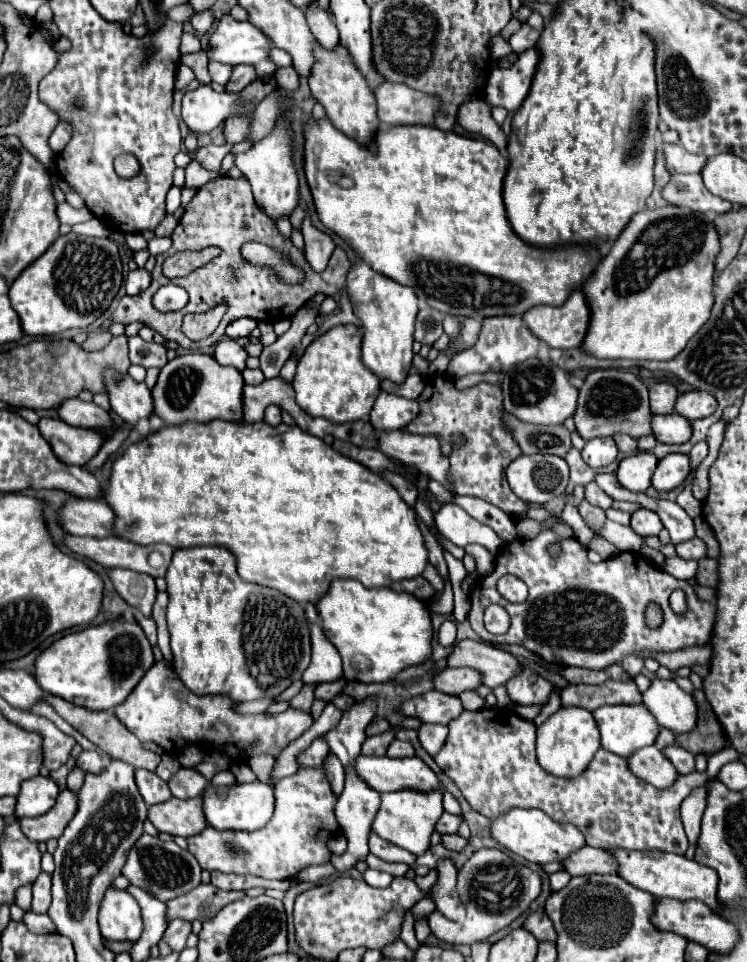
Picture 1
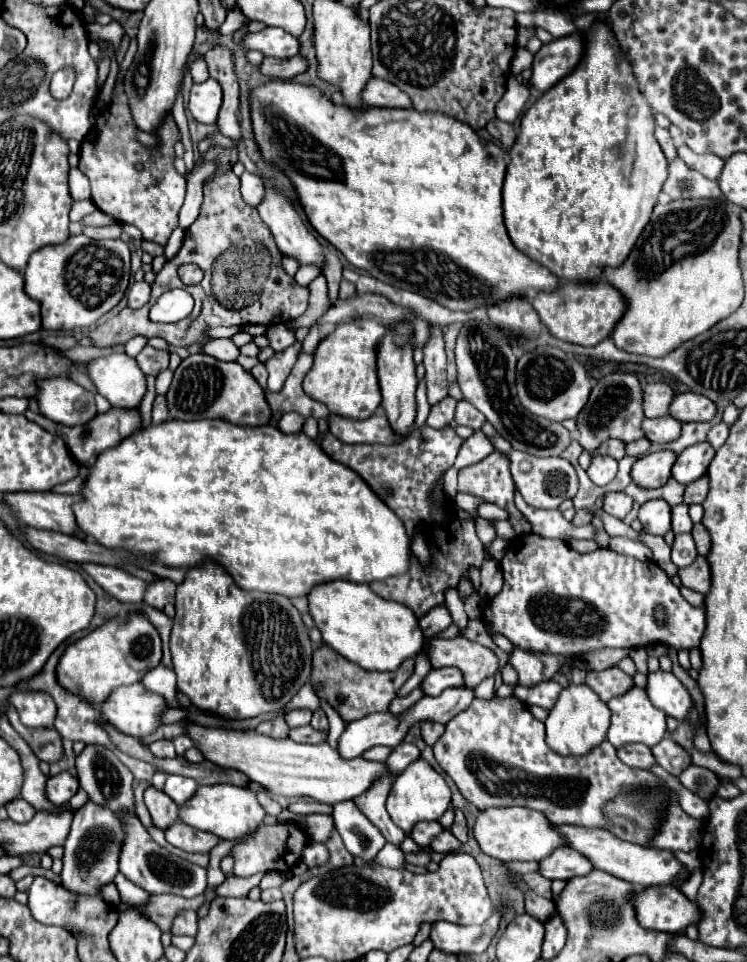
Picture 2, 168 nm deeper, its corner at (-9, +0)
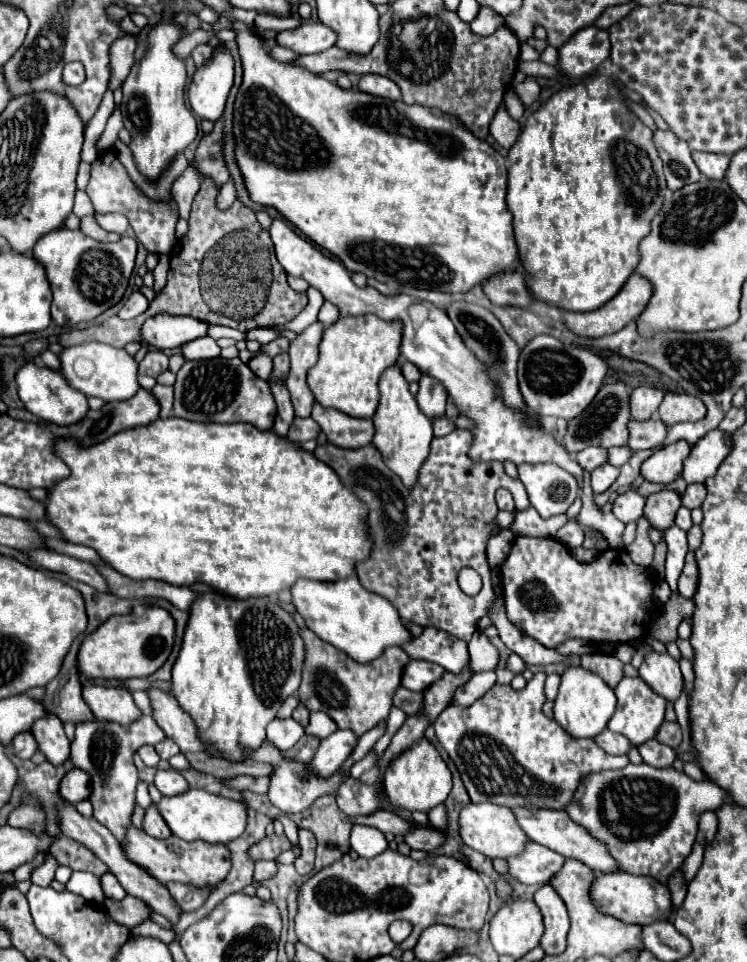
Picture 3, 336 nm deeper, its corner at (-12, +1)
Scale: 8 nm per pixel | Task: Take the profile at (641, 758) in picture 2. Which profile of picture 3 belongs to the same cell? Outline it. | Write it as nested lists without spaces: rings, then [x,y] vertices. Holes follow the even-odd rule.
[[[604,729],[600,735],[596,735],[594,743],[598,743],[610,755],[626,755],[630,749],[630,741],[624,735],[612,733],[608,729]]]

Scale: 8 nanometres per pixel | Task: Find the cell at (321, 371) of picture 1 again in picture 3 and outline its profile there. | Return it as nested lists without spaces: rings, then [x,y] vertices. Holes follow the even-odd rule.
[[[376,315],[340,317],[324,329],[320,359],[308,371],[308,387],[324,407],[338,409],[350,417],[372,417],[378,407],[378,379],[386,367],[396,365],[400,357],[402,323],[382,321]]]

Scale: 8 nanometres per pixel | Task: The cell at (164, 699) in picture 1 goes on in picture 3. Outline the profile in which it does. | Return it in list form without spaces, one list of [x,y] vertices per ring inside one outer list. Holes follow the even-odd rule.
[[[86,685],[84,699],[98,721],[116,721],[130,725],[140,717],[140,709],[134,705],[132,695],[126,689],[108,685]]]

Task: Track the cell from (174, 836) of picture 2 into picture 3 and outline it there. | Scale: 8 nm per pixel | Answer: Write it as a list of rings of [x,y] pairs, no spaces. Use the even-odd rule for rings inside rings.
[[[128,827],[122,851],[128,861],[144,867],[156,881],[162,885],[168,883],[184,883],[184,885],[194,885],[198,889],[216,889],[218,883],[222,883],[230,871],[230,851],[222,843],[206,843],[206,841],[184,841],[178,837],[170,839],[152,839],[146,835],[142,829]]]

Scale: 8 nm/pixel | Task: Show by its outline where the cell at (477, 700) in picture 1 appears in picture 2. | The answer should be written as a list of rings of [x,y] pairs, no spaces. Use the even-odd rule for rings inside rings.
[[[489,677],[474,689],[475,697],[482,699],[490,699],[494,696],[494,677]]]

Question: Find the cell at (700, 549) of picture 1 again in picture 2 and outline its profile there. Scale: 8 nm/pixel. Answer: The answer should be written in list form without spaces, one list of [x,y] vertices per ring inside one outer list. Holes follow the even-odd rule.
[[[679,534],[675,536],[675,544],[673,544],[673,562],[679,568],[685,568],[689,564],[693,564],[693,560],[697,558],[697,546],[691,534]]]

